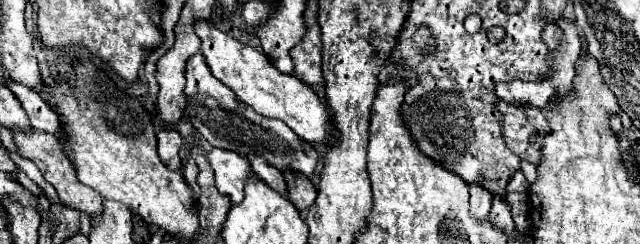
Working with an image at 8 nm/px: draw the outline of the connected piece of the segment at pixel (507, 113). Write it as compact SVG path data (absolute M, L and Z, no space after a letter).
M502 99L496 101L496 109L502 115L502 137L508 149L518 155L522 161L534 165L540 163L540 145L544 135L550 131L550 125L544 113L536 107L512 105Z

